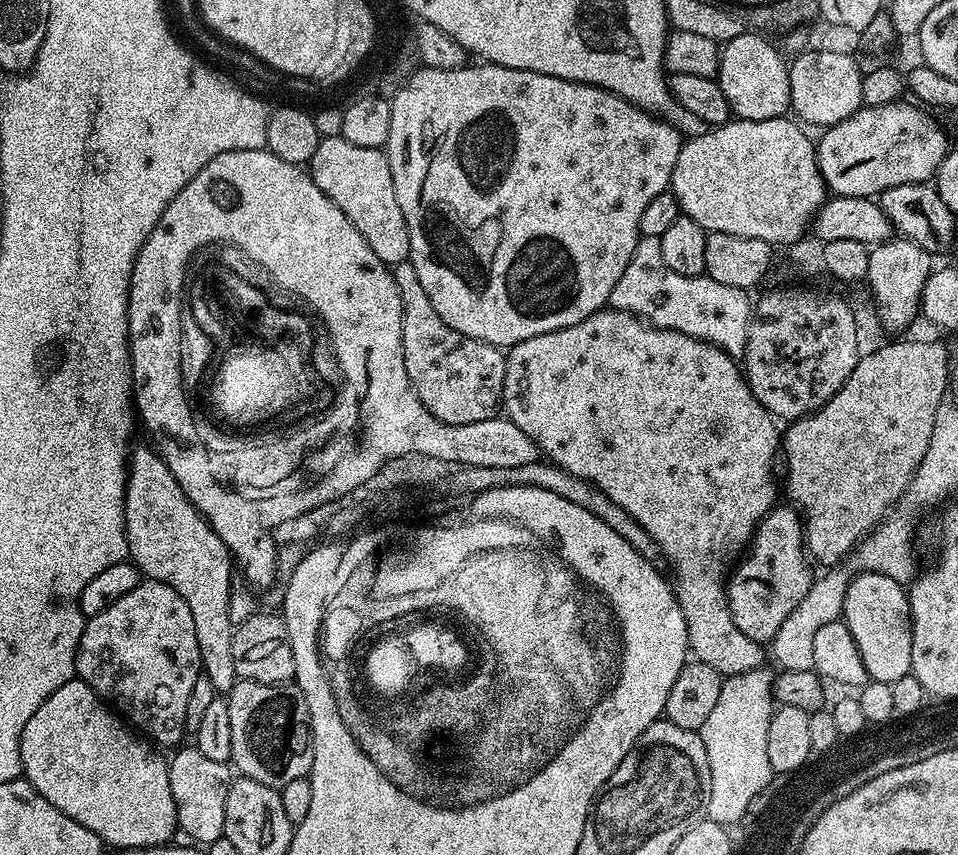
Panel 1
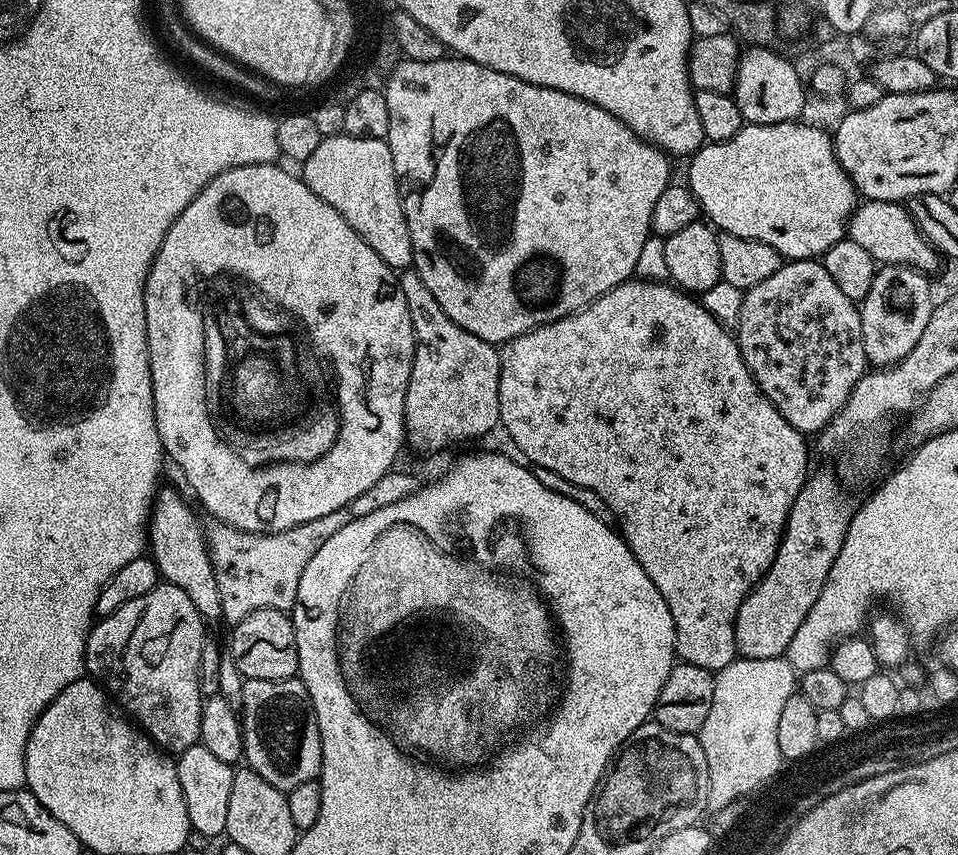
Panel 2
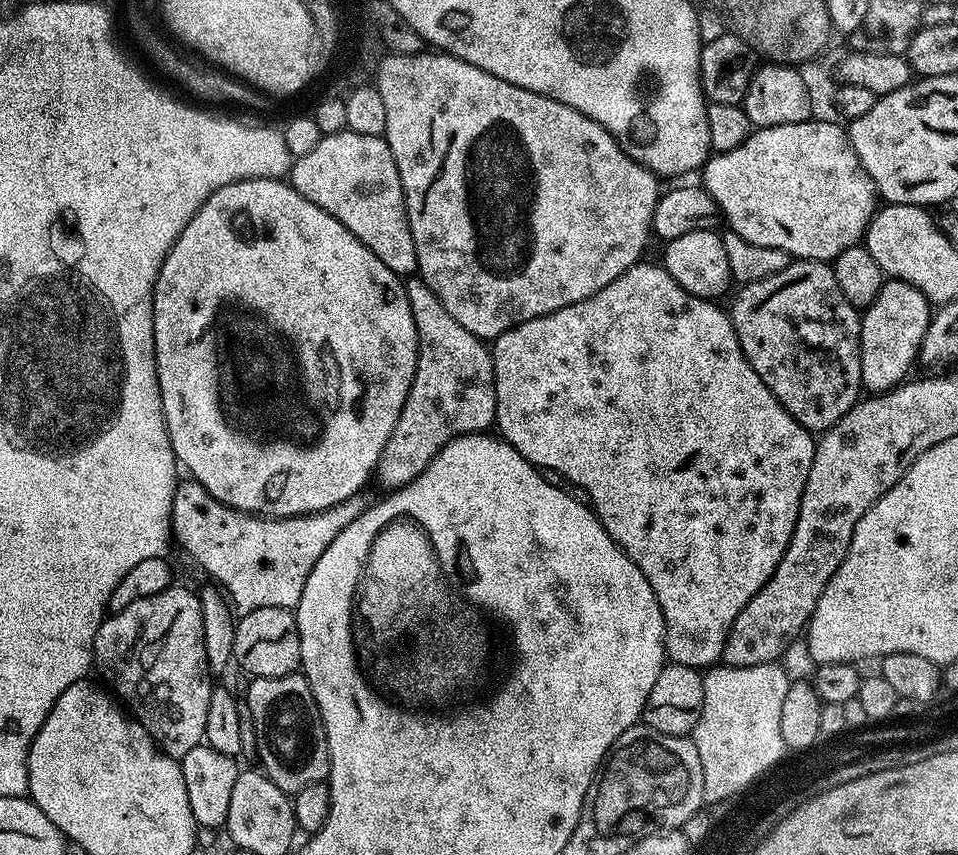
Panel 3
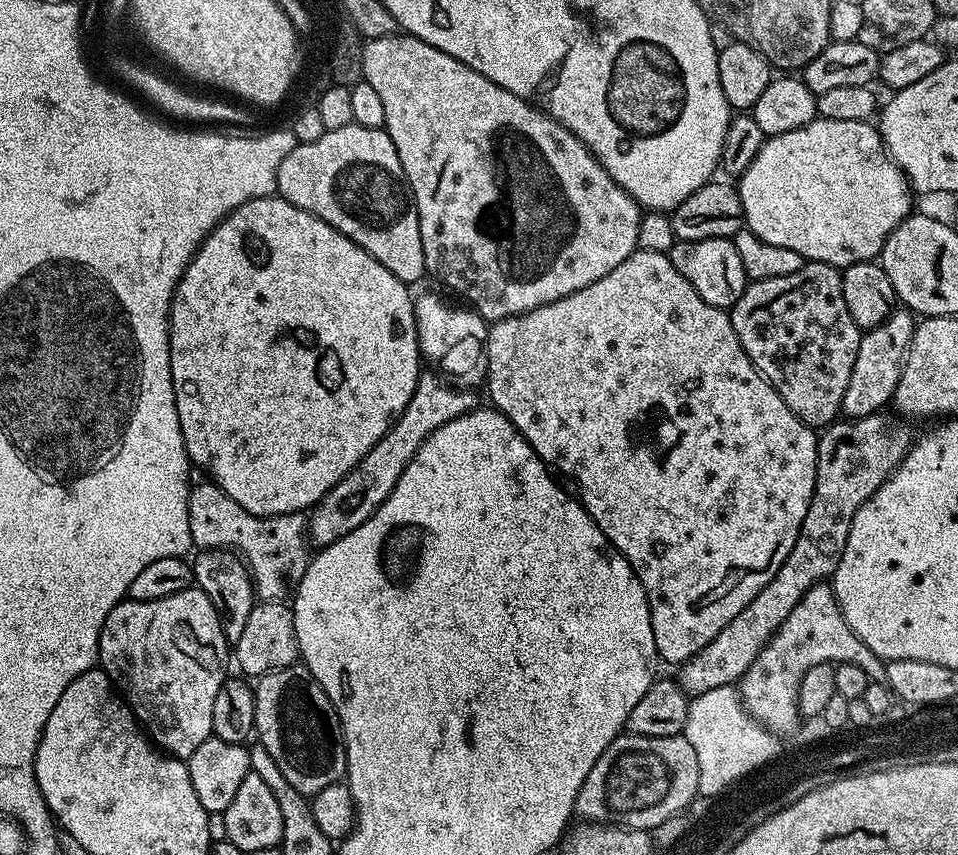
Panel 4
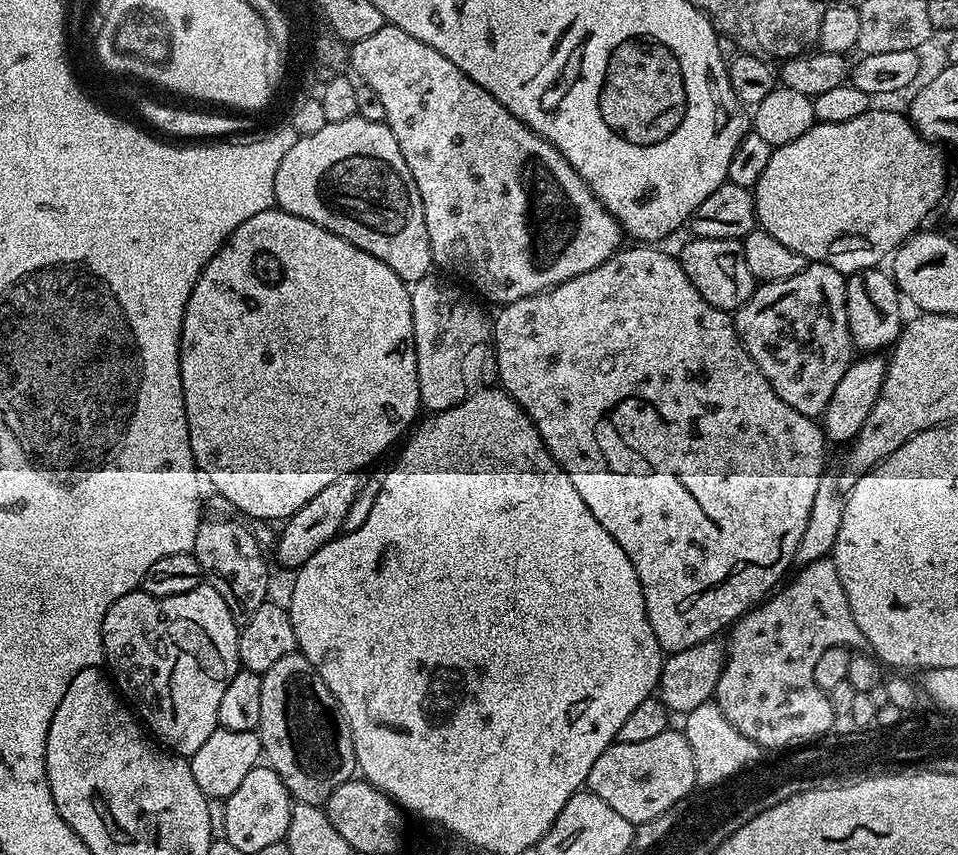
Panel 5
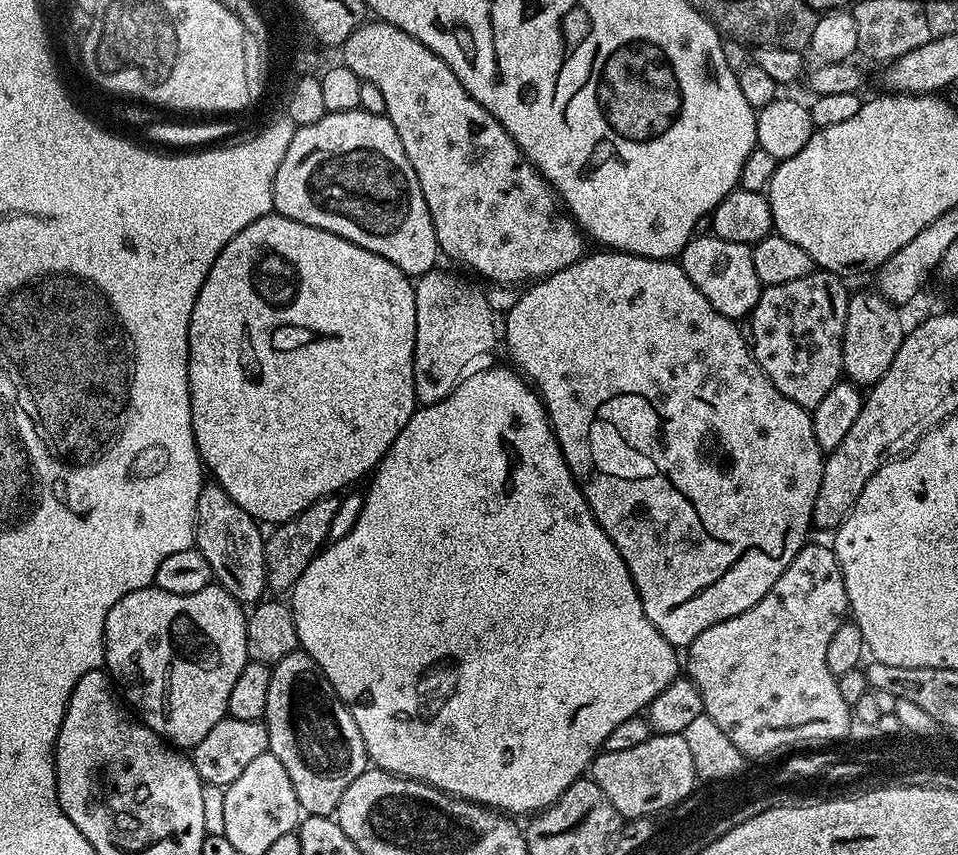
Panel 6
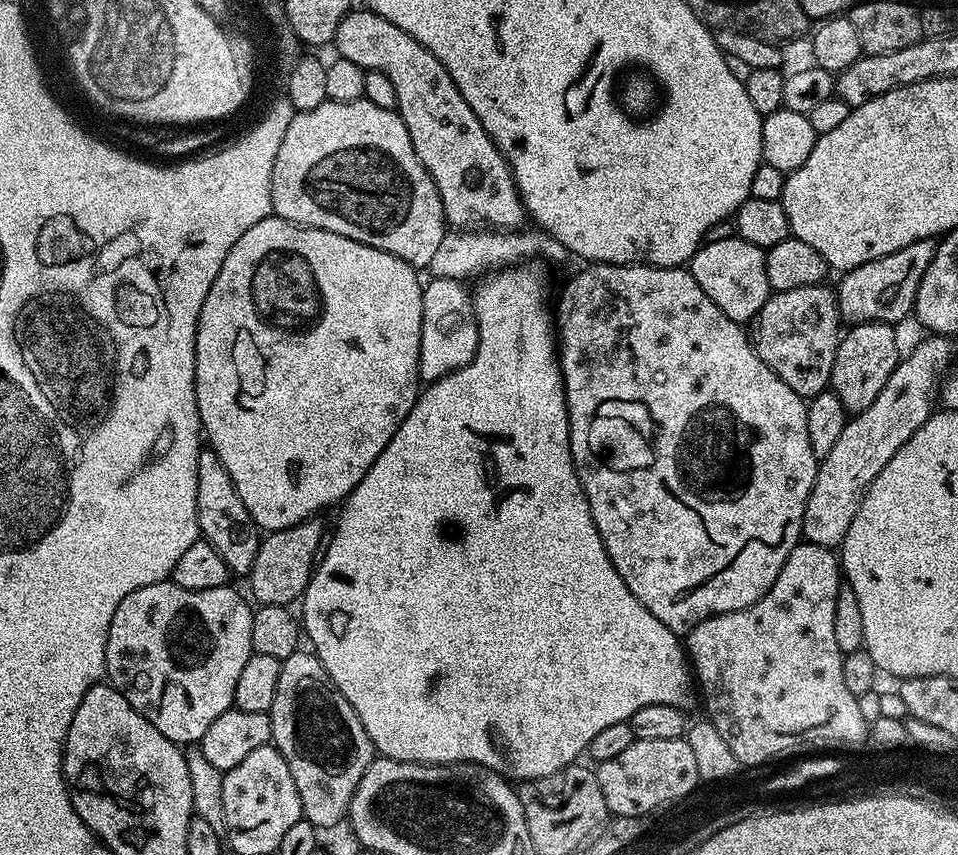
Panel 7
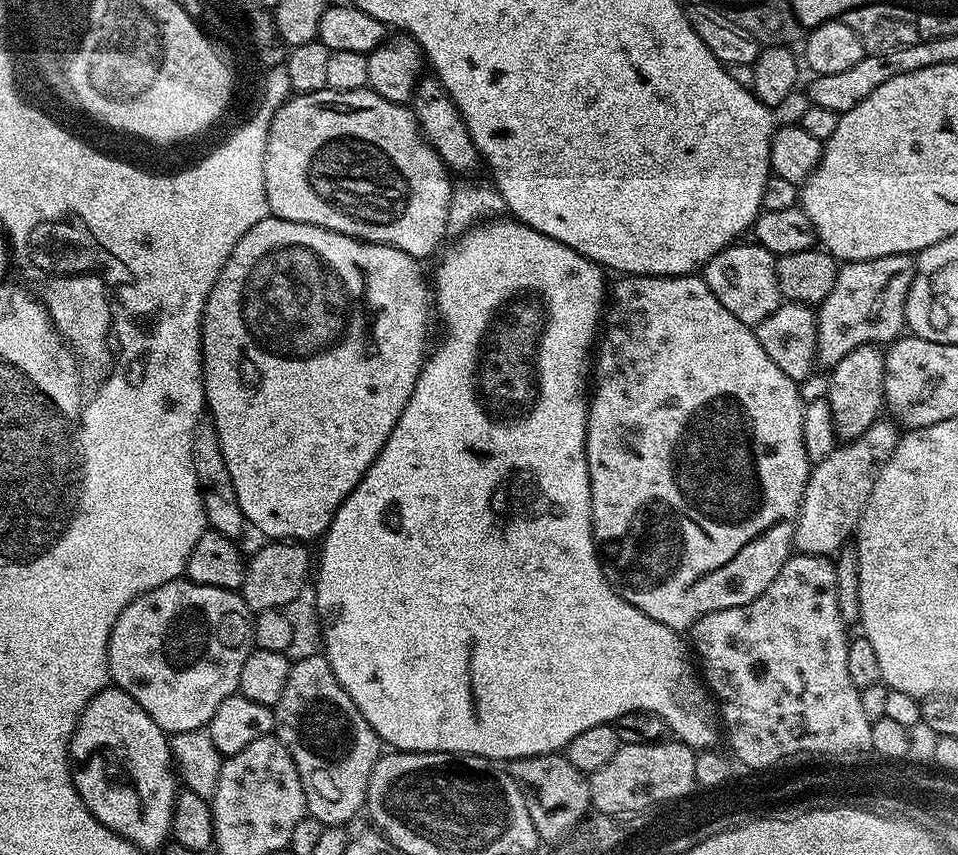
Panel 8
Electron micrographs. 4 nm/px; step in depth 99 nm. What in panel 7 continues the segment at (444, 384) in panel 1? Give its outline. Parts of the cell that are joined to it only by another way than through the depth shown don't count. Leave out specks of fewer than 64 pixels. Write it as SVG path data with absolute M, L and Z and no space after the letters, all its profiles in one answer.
M320 518L303 520L286 530L268 532L260 541L258 558L254 558L254 566L246 577L248 588L252 591L251 599L257 605L295 605L303 597L306 586L310 582L325 536L326 528L324 532L324 524Z

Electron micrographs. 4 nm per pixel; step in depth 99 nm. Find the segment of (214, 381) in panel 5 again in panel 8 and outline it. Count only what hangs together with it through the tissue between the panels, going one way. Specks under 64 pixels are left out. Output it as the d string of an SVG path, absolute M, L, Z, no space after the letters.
M269 214L240 239L222 266L218 282L214 282L214 290L210 290L204 303L204 321L200 324L200 343L204 349L204 398L211 422L218 430L222 458L226 458L226 470L230 470L234 494L238 494L238 506L242 506L245 521L268 536L264 538L269 541L319 541L327 532L340 504L352 493L354 486L358 486L366 470L378 458L382 446L386 446L386 438L390 438L398 418L402 418L402 410L406 410L406 402L410 402L410 394L414 394L429 347L430 284L424 281L420 264L417 257L388 244L370 244L366 240L344 236L341 232L331 232L313 224L279 220Z

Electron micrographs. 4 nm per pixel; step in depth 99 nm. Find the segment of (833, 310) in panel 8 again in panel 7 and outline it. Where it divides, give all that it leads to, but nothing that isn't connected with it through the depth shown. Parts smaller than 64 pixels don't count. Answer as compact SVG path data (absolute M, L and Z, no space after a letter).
M919 240L902 250L894 250L894 254L886 254L843 273L839 277L840 285L834 288L841 321L849 325L866 320L899 325L899 320L906 319L915 309L922 274L926 274L926 266L930 266L935 253L936 244L932 240Z

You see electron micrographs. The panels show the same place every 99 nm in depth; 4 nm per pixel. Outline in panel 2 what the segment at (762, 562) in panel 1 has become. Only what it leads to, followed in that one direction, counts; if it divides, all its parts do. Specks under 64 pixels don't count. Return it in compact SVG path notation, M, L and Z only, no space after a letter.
M813 471L809 475L808 480L802 486L802 490L798 494L798 498L794 498L794 506L788 515L788 521L784 527L784 537L780 540L780 545L776 551L774 562L770 566L770 570L766 570L766 574L757 584L752 587L746 599L742 602L742 606L736 615L736 650L743 659L750 658L774 658L775 656L784 656L790 646L790 638L794 638L794 634L798 634L798 626L802 626L802 622L806 618L806 614L810 614L810 606L814 606L814 602L818 602L818 594L822 594L822 586L826 586L826 578L830 574L830 566L834 566L834 558L838 558L838 550L842 550L842 542L846 538L846 530L852 521L852 514L854 511L854 503L850 497L843 492L841 481L835 475L828 472Z

